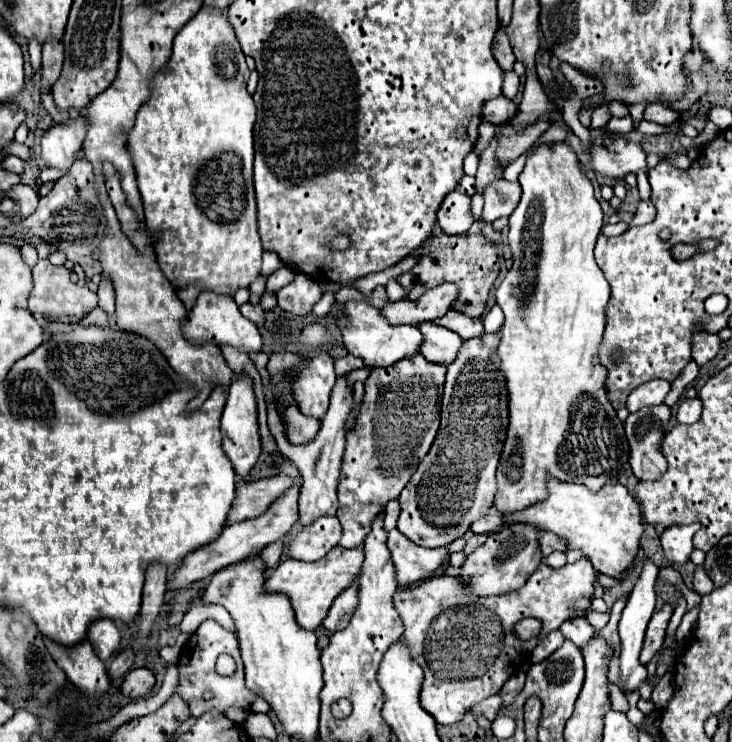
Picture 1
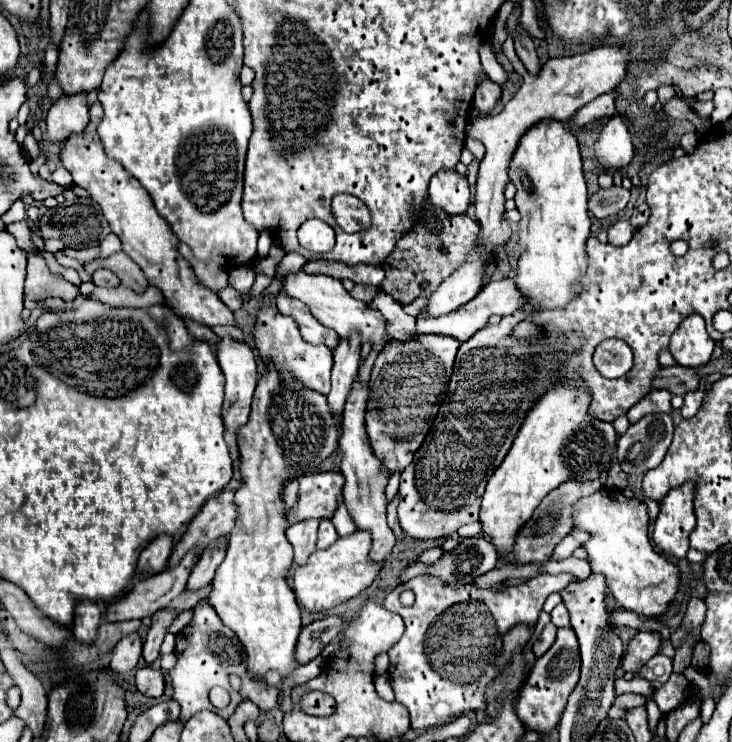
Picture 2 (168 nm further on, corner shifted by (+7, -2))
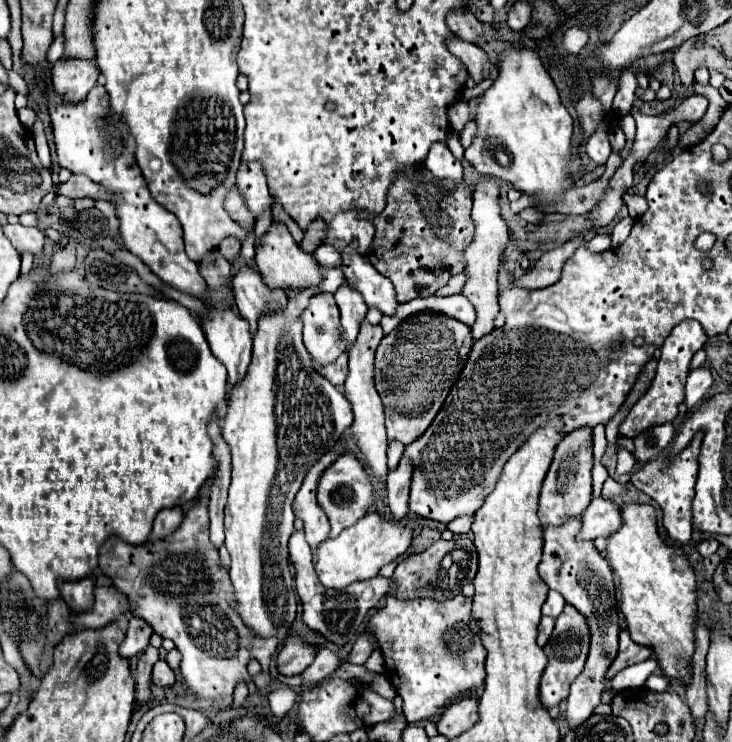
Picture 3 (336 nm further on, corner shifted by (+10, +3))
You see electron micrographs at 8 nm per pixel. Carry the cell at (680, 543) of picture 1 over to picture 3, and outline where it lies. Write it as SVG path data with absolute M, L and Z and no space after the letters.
M693 439L691 445L687 445L669 465L665 465L665 459L657 459L647 463L643 469L631 475L631 483L647 493L651 499L657 501L657 505L663 511L663 527L669 535L671 541L675 543L689 543L691 537L691 501L695 493L695 481L697 481L697 453L699 453L699 443L701 439Z

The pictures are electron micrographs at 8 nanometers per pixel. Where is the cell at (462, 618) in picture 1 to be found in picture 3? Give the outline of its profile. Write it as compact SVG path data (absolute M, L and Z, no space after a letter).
M389 593L385 597L385 607L377 609L375 615L369 617L367 629L375 633L379 641L379 649L385 659L383 675L391 681L395 691L401 695L403 715L409 725L439 715L459 695L475 691L483 685L487 649L481 643L479 621L471 617L473 615L471 603L473 599L465 595L437 601L437 599L399 599L395 593Z

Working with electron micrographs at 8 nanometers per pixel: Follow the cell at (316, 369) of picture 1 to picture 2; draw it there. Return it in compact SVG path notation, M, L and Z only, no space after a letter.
M264 306L256 312L254 322L254 344L264 362L274 362L280 370L290 370L294 378L298 378L306 388L316 390L320 394L330 392L330 370L332 370L332 350L324 344L314 346L302 340L298 326L292 316L280 314L272 306Z

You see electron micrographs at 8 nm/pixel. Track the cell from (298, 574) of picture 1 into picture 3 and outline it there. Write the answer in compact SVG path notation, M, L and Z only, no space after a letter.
M367 513L355 525L343 529L337 537L331 537L319 545L319 557L315 561L319 583L325 589L345 589L353 581L365 581L379 573L379 569L407 551L411 545L411 529Z

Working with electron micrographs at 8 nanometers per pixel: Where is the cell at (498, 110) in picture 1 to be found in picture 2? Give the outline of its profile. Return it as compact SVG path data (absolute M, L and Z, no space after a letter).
M482 78L478 82L474 106L480 110L480 116L486 116L486 112L490 112L496 106L496 102L500 100L500 92L500 86L496 86L490 78Z

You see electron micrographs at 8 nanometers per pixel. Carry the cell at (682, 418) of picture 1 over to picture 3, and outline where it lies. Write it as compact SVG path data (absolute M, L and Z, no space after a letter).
M699 367L695 371L689 373L687 377L687 385L685 385L685 405L687 411L691 411L707 393L707 389L713 385L713 377L709 373L709 369Z

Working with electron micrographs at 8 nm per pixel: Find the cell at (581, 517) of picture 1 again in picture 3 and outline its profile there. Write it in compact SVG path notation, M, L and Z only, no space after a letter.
M627 503L619 505L623 525L607 537L607 547L605 547L605 559L609 561L611 571L619 577L621 585L621 611L627 619L627 629L631 633L631 639L641 645L649 645L655 649L661 669L665 677L675 679L679 683L691 681L691 673L687 671L687 665L691 663L693 655L693 625L697 621L697 605L695 605L695 573L679 545L665 545L663 539L657 533L655 525L655 509L647 503Z

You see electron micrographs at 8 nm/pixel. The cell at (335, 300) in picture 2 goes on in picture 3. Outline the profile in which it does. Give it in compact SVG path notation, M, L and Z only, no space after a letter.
M273 223L261 243L255 249L255 263L259 267L259 273L263 281L271 289L289 289L289 291L303 291L303 289L319 289L323 275L319 263L313 259L313 255L307 255L299 249L299 245L293 241L291 233L285 225Z

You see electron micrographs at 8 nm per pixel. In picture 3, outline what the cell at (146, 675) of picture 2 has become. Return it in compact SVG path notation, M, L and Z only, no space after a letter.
M157 661L151 673L151 681L157 687L171 687L175 683L175 673L169 669L169 665L165 661Z

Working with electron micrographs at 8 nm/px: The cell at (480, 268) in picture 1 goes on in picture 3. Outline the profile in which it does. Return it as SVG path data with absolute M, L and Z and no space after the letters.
M425 165L405 169L397 185L391 185L387 207L375 217L375 239L369 247L369 263L389 281L397 291L397 301L407 303L415 297L431 297L453 275L461 273L461 253L473 237L471 221L471 189L465 181L461 185L445 185L437 181Z

